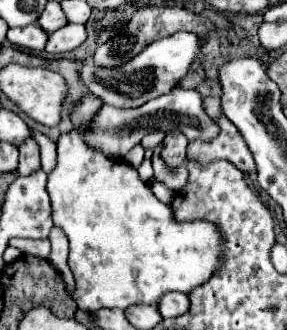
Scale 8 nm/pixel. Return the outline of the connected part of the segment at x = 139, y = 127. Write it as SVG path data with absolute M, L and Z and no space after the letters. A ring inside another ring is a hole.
M176 87L170 93L156 97L156 99L152 99L140 107L134 107L134 109L116 109L110 105L102 105L98 109L98 113L92 117L92 121L78 133L88 147L92 147L108 157L122 159L134 145L140 143L140 139L144 135L148 135L152 131L162 131L162 133L182 131L188 137L188 141L192 141L192 139L208 141L216 135L216 125L204 113L202 97L198 91Z

